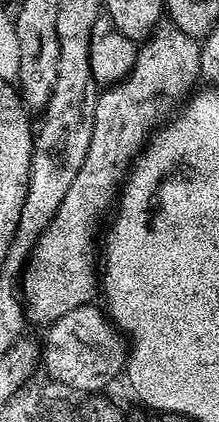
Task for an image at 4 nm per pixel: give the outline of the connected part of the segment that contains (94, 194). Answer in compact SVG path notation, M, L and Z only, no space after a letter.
M172 24L158 25L157 29L140 43L137 59L131 68L131 72L121 82L116 82L113 86L104 87L98 93L97 103L95 104L95 124L91 128L91 148L87 148L87 160L83 160L83 168L79 168L79 176L75 176L75 180L71 180L71 188L67 188L67 196L63 196L63 204L59 204L59 212L55 212L55 216L51 220L51 224L43 232L43 236L39 236L39 240L35 244L33 254L29 257L29 261L25 263L25 269L21 271L19 279L19 293L22 302L25 303L25 321L30 327L41 326L48 328L53 322L59 320L61 316L70 312L73 308L79 308L80 305L87 305L94 301L95 296L99 294L99 242L93 237L100 235L103 230L103 222L101 226L101 214L108 215L111 207L114 205L115 199L118 197L119 191L124 183L125 175L128 174L130 166L133 164L134 158L145 149L146 142L149 141L154 130L161 129L166 122L169 121L171 115L194 93L195 87L201 78L201 42L198 39L187 36L187 32L183 32L177 26Z

